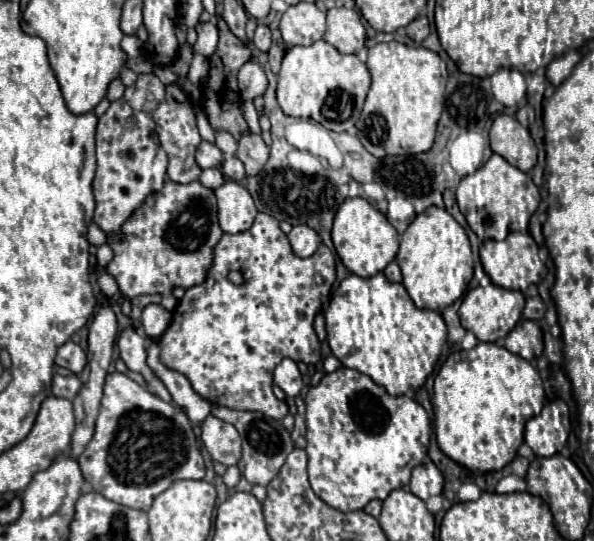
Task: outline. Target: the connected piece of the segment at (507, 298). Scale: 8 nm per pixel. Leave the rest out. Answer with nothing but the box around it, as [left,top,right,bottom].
[459,284,525,342]

